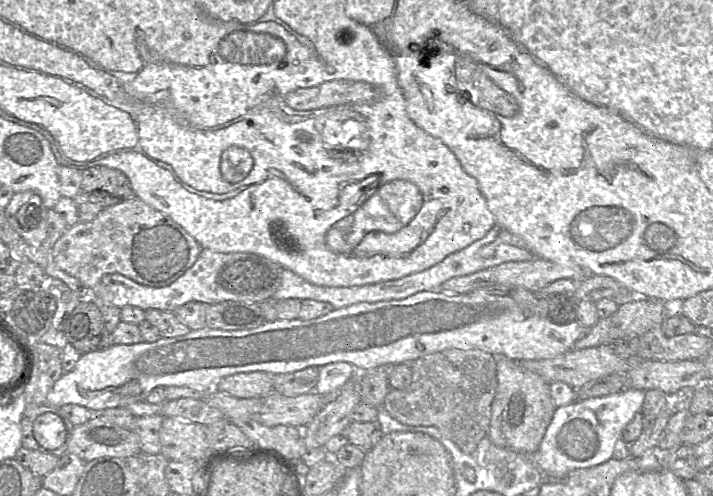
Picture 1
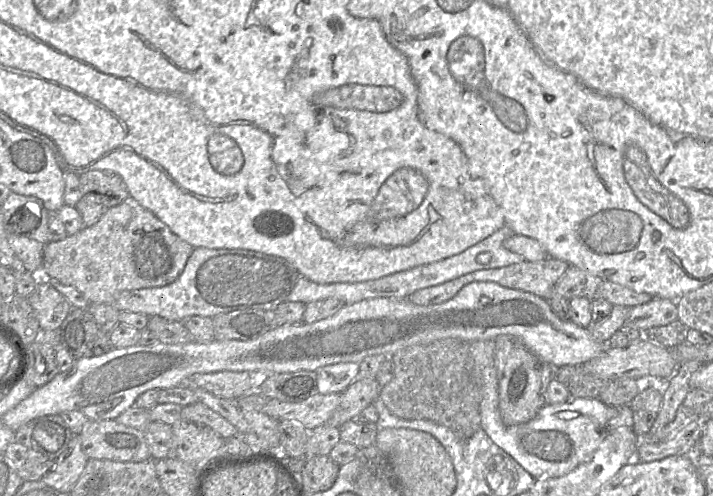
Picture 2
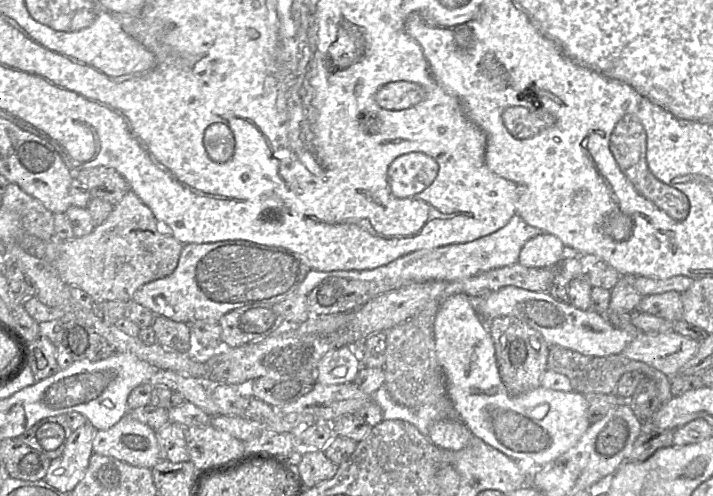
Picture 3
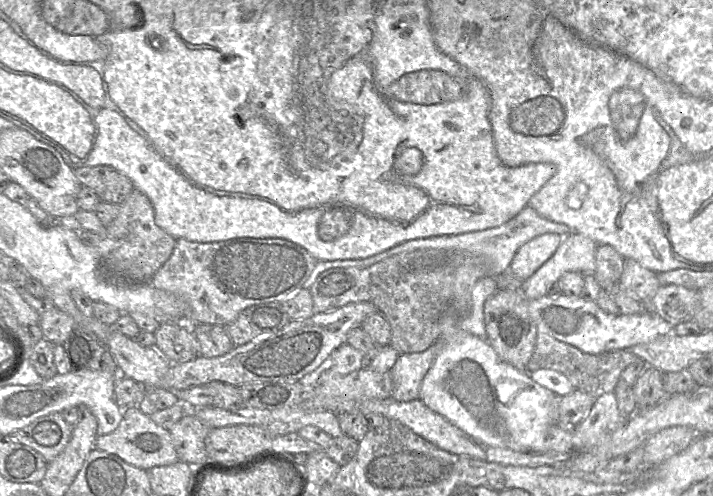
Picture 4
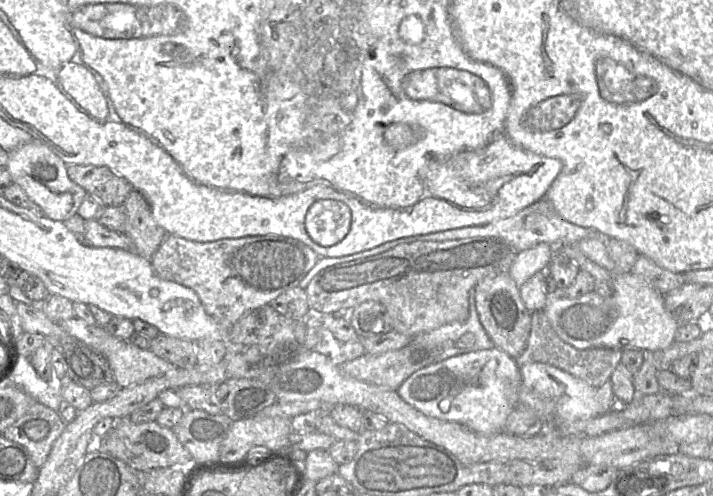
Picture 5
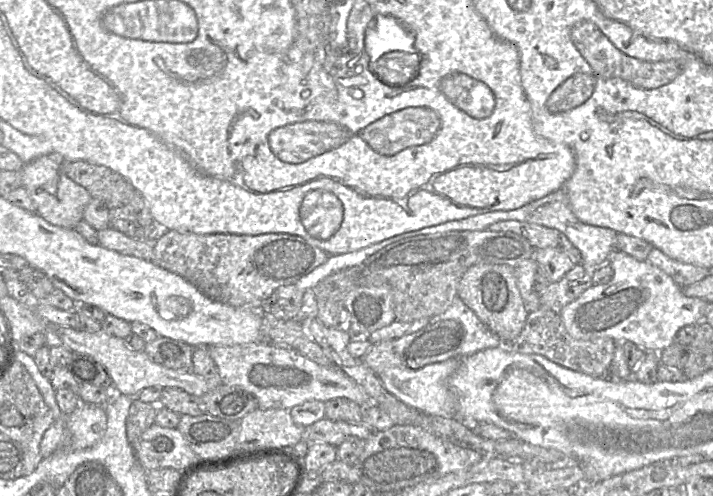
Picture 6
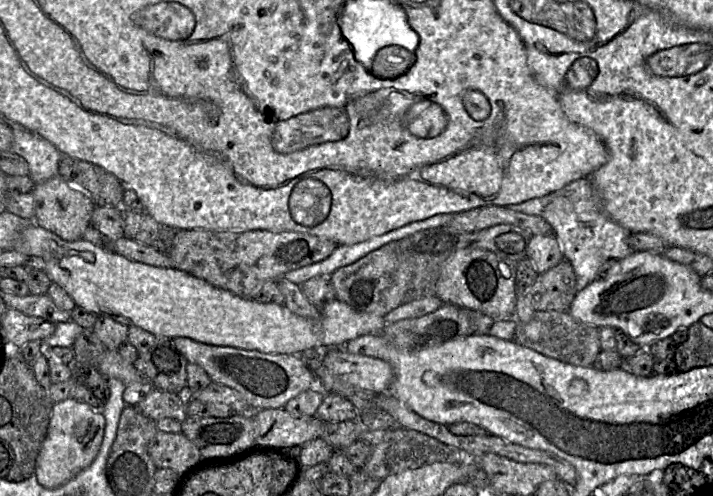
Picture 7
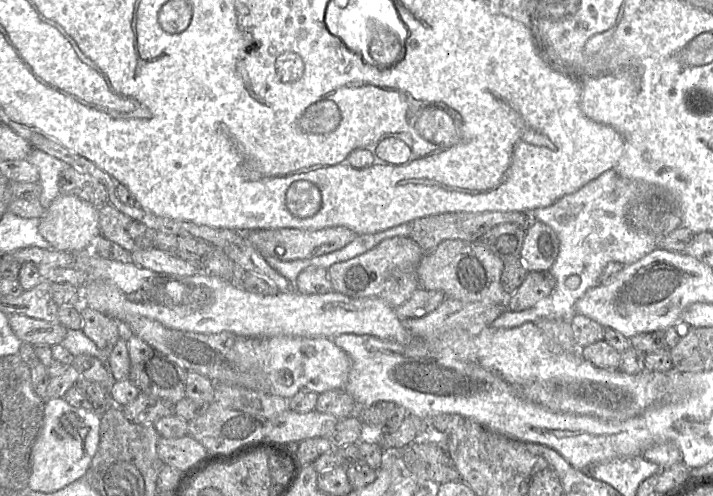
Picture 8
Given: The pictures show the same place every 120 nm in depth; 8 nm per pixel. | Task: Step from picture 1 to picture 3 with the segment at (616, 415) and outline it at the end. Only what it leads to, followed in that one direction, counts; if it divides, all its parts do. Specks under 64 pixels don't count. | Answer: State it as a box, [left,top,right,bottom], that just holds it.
[433,294,591,468]

